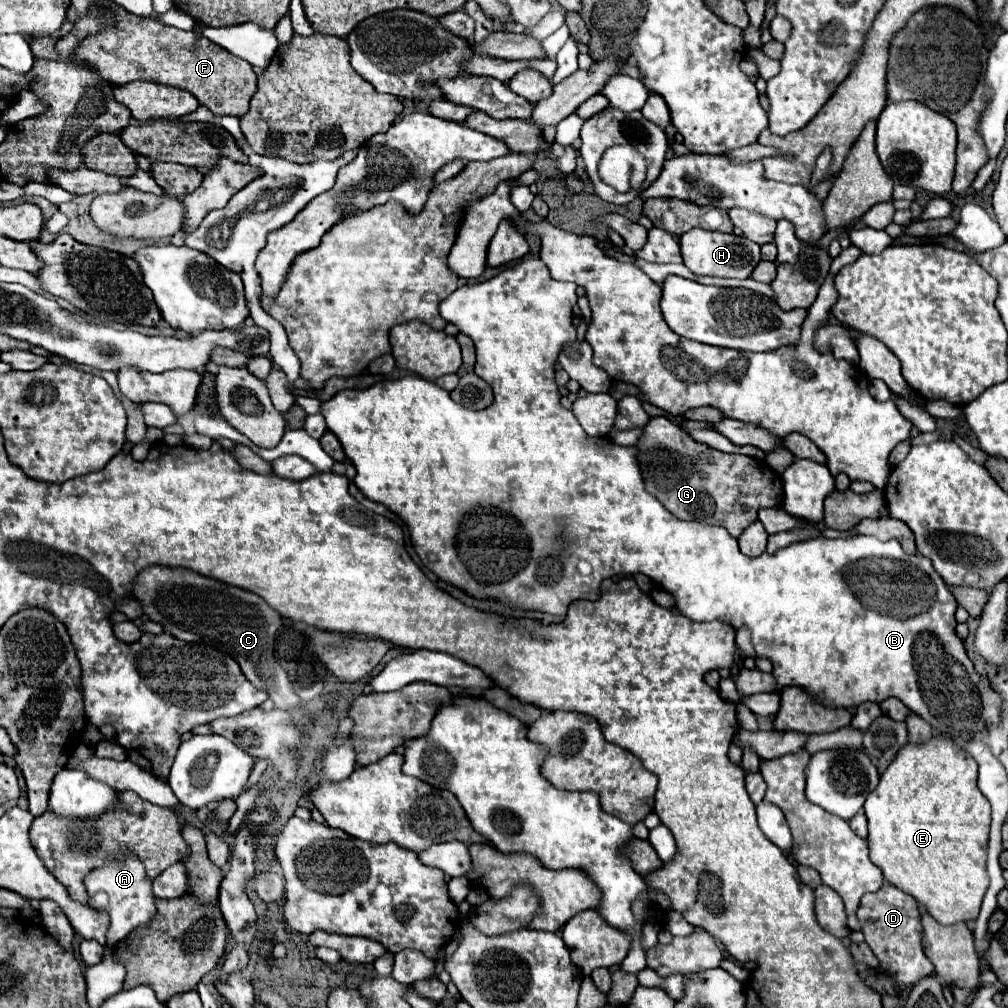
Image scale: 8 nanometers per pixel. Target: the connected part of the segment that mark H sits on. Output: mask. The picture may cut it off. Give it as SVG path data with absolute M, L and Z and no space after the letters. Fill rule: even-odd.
M693 228L679 238L679 244L681 244L685 266L697 276L747 278L761 260L757 244L737 234L723 234L723 232L709 232L703 228Z

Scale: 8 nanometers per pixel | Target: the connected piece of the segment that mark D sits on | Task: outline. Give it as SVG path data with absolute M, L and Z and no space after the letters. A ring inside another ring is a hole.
M885 882L877 892L865 894L861 898L857 918L865 934L865 942L881 962L881 970L893 974L901 988L913 986L923 976L935 972L933 964L923 952L921 946L921 922L919 922L919 904L913 896L901 892L899 888Z

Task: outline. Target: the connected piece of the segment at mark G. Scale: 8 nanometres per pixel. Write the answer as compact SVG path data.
M653 416L637 446L647 492L679 520L723 526L737 538L757 518L759 508L773 508L783 500L781 476L765 462L743 454L725 454L699 444L667 416Z

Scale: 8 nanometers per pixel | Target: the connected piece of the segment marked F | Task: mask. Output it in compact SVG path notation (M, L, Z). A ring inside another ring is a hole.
M113 2L109 8L115 10L117 24L107 26L95 36L87 36L75 50L75 58L91 64L91 68L117 86L133 80L151 80L191 92L215 116L241 118L249 112L249 100L257 90L257 76L251 64L235 58L207 38L195 36L193 30L185 32L151 18L135 16Z

